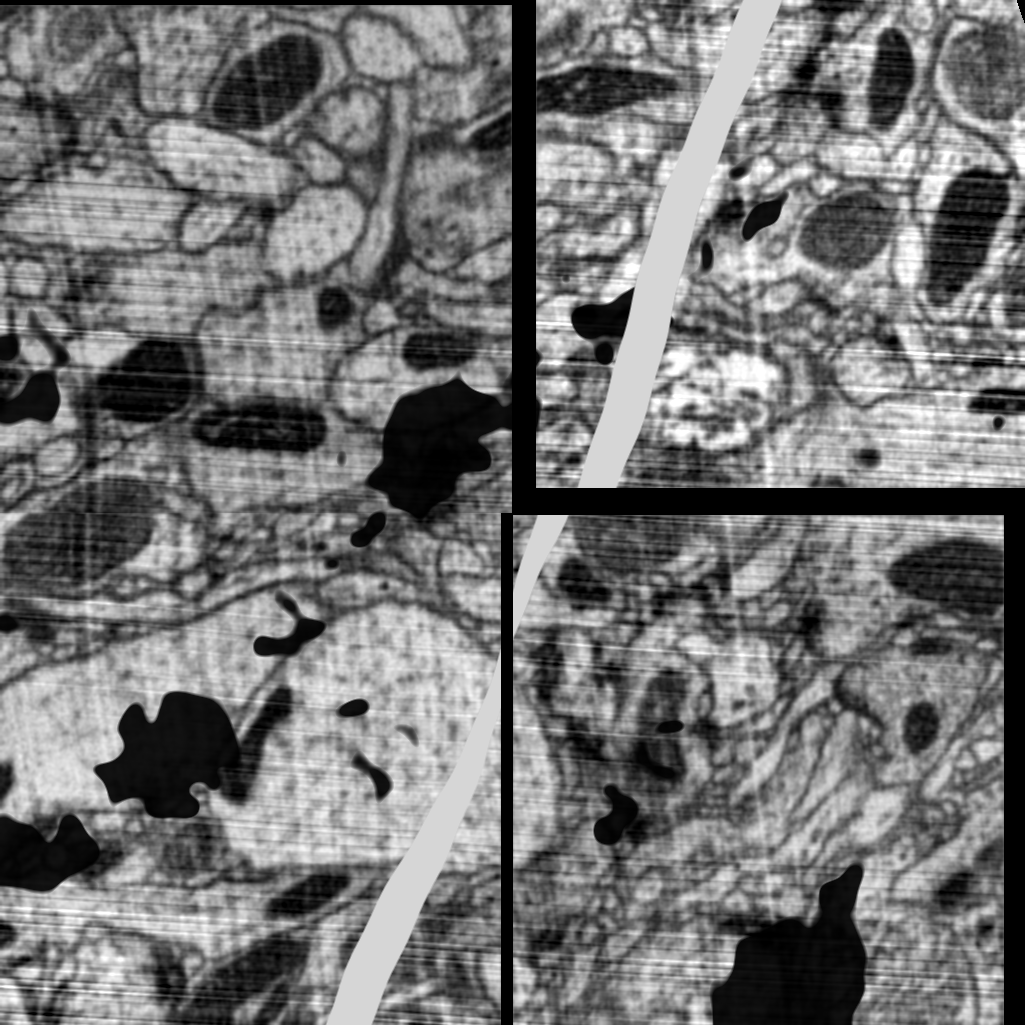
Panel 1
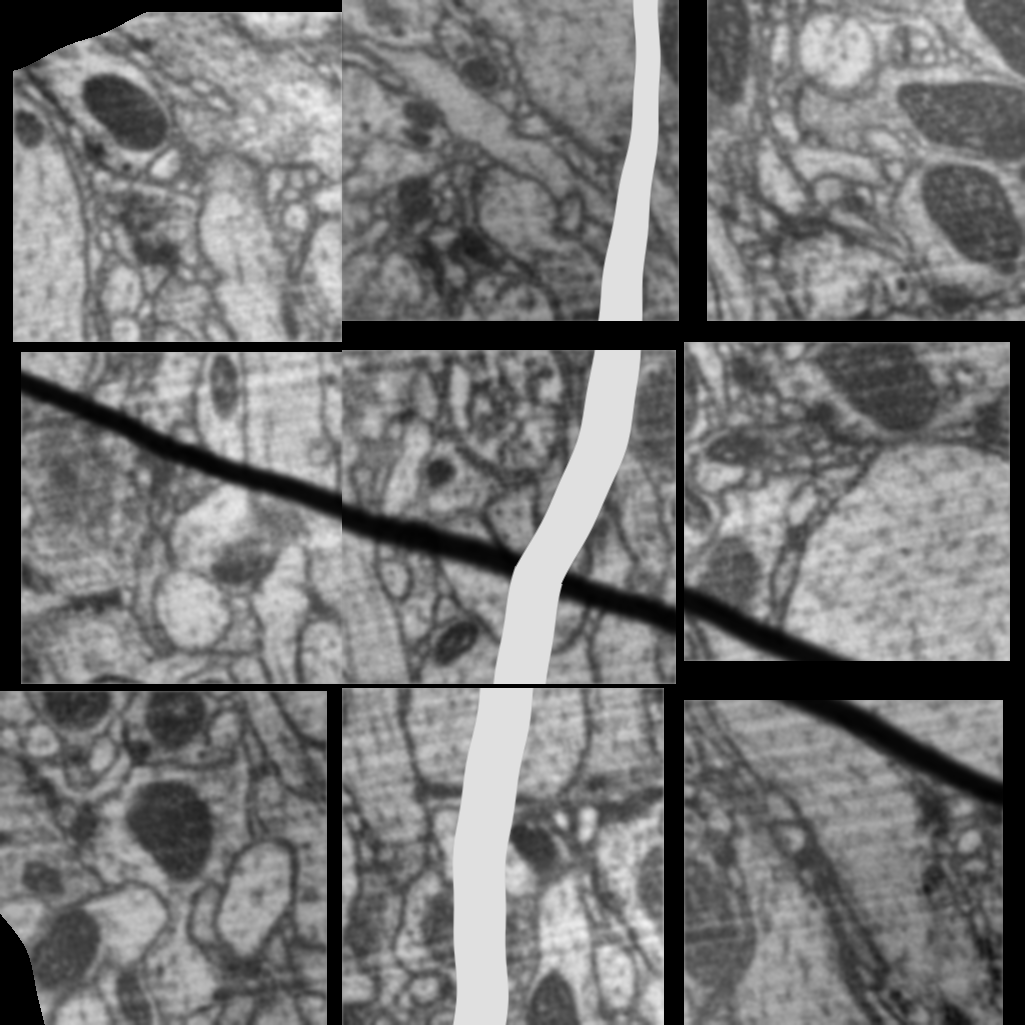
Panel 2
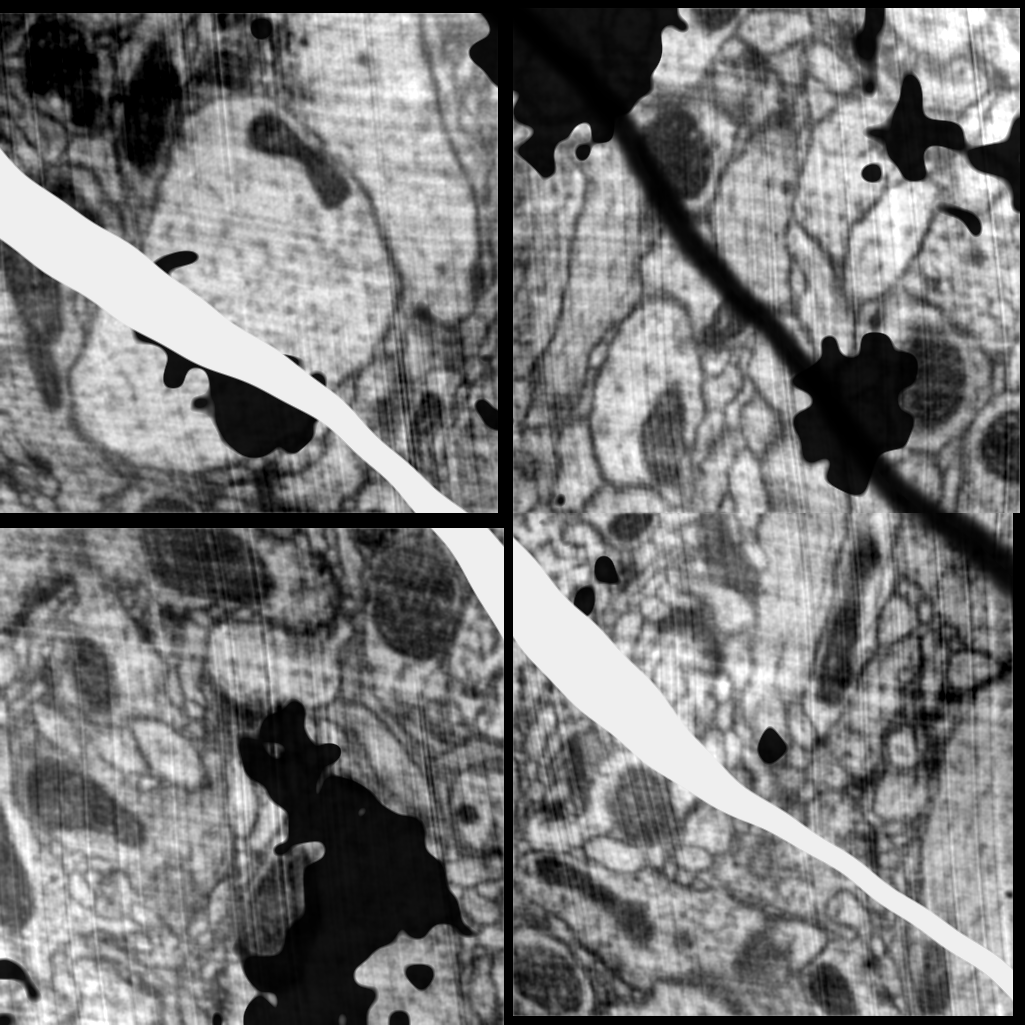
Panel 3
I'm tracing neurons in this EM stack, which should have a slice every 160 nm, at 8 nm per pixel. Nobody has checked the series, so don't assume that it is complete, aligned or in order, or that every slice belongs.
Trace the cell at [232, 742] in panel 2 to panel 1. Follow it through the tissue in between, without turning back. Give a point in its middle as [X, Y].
[322, 165]

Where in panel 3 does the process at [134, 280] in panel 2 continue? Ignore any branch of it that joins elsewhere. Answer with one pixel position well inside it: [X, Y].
[899, 795]

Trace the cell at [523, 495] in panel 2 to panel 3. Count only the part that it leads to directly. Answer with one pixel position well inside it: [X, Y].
[579, 479]

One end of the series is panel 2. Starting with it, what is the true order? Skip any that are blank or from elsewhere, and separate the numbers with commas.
2, 3, 1

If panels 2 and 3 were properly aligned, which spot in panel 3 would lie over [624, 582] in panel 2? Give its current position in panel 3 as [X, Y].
[521, 431]

